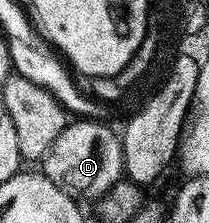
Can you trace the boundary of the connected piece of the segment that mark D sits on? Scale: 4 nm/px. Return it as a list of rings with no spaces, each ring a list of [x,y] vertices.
[[[70,120],[64,132],[52,140],[52,148],[40,159],[41,173],[45,174],[60,192],[75,200],[90,197],[97,200],[115,184],[123,181],[122,139],[105,121]]]

